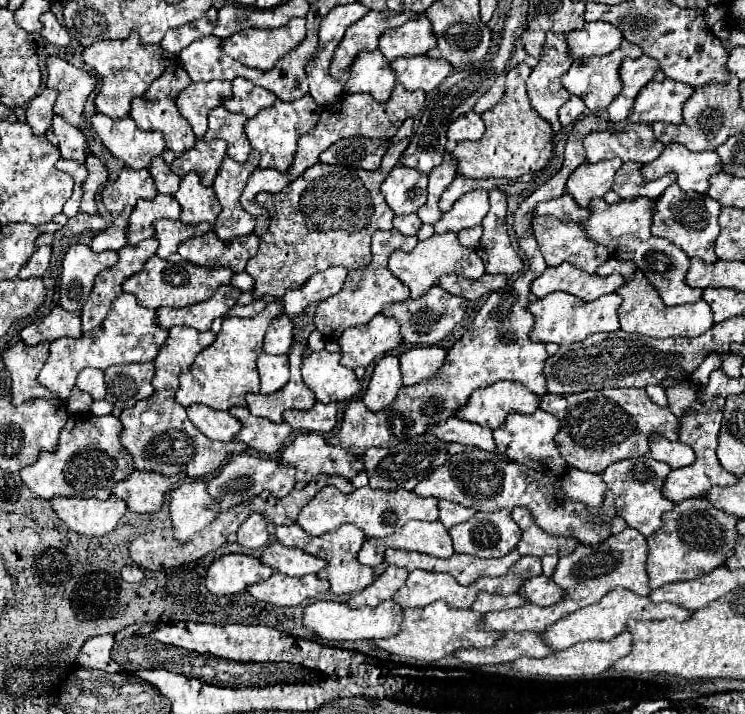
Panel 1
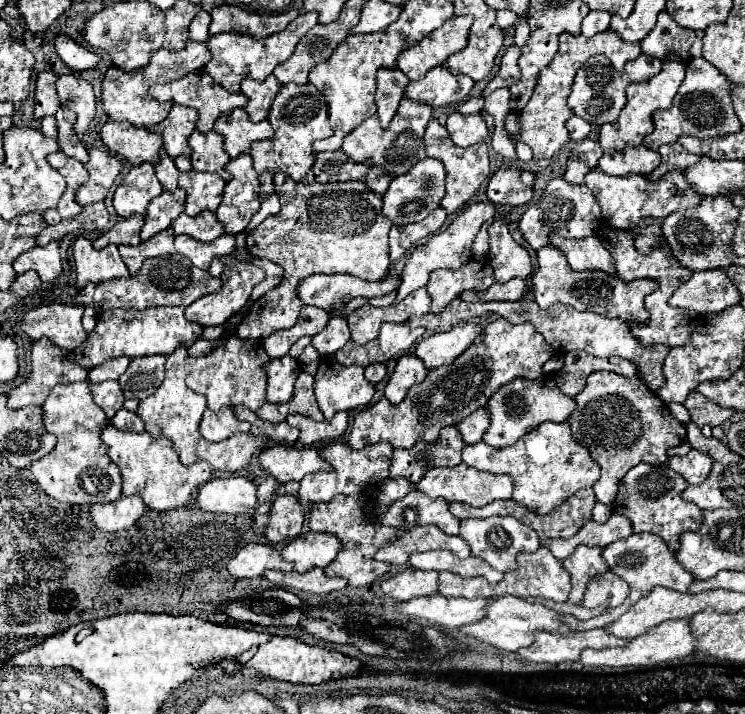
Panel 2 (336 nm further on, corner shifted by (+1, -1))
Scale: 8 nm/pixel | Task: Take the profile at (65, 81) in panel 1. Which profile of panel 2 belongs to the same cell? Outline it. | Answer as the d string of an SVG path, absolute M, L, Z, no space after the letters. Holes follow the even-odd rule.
M66 74L58 78L56 88L62 106L76 112L74 132L82 136L96 114L96 98L90 82L86 82L80 74Z

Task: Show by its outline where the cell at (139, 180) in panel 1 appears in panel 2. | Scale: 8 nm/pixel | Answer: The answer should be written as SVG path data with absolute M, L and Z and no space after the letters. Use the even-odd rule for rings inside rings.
M144 162L134 166L128 180L114 192L114 210L122 218L128 218L130 214L146 214L148 202L160 192L162 186L154 174L152 164Z

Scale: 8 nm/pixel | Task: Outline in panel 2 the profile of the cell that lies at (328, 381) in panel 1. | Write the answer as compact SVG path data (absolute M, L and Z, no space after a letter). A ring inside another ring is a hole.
M332 356L320 358L316 376L314 376L314 394L324 418L332 418L340 410L356 410L370 404L374 396L374 386L364 378L364 368L360 366L342 366Z

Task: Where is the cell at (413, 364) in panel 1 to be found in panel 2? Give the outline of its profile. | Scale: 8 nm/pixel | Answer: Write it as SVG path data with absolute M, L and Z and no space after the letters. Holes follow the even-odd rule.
M462 324L452 328L450 332L424 338L422 342L418 342L414 354L424 364L428 364L428 368L438 368L450 364L456 356L460 356L480 334L482 328L478 324Z

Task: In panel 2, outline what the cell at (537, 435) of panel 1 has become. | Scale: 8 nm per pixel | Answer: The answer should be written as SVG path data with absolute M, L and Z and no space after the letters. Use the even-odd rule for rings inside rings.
M544 422L508 448L492 448L480 440L464 446L462 460L484 472L510 474L514 478L514 500L542 514L554 510L574 492L594 486L600 478L600 466L590 458L590 452L572 438L566 422Z

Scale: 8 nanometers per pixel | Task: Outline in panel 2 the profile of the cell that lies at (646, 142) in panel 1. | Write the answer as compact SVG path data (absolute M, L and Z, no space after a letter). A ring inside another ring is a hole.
M632 146L614 152L604 154L598 160L598 168L612 176L626 176L626 174L648 174L660 164L660 154L654 150L648 150L644 146Z

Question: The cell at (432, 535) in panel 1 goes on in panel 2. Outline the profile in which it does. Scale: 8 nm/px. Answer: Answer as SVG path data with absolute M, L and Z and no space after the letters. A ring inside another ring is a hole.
M414 526L394 544L388 544L376 552L376 560L406 562L406 556L414 550L450 550L458 558L468 558L470 548L460 536L448 536L436 526Z

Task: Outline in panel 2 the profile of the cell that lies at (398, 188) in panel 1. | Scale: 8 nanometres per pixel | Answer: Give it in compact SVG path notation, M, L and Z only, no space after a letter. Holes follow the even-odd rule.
M424 158L416 162L410 168L410 172L392 178L388 192L382 196L384 216L388 216L394 224L412 224L412 222L424 220L434 208L440 206L440 200L444 196L444 178L446 178L446 170L440 160Z

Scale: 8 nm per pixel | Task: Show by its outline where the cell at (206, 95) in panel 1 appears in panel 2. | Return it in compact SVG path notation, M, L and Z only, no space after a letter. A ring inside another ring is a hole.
M200 72L198 78L190 78L190 76L184 76L180 80L174 80L174 82L168 82L168 84L154 84L150 90L150 96L154 100L158 100L160 103L170 102L173 105L181 104L182 106L192 106L198 110L198 120L196 120L196 130L200 132L208 132L212 130L216 118L224 112L230 112L234 108L244 108L246 106L246 96L242 92L238 94L230 94L226 92L224 88L220 88L220 84L214 84L212 78L206 74L206 72Z

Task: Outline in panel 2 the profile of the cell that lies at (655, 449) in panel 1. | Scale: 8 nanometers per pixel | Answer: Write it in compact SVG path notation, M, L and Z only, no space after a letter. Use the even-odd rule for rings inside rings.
M690 450L686 456L672 456L668 466L682 474L688 484L700 484L706 480L712 468L712 458L698 450Z

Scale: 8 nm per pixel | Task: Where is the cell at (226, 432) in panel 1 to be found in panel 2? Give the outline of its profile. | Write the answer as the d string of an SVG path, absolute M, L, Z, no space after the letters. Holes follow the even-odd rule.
M224 406L220 412L206 410L202 420L200 420L200 434L204 438L208 438L210 442L220 442L220 440L224 440L240 430L248 432L250 424L238 420L230 406Z

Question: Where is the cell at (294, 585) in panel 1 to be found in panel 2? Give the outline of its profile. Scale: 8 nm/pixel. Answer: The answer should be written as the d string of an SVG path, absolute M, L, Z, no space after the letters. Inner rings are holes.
M312 568L304 574L300 572L264 572L264 578L270 580L274 586L292 590L292 592L310 592L310 594L328 594L332 590L342 590L346 586L344 578L328 578L320 568Z

